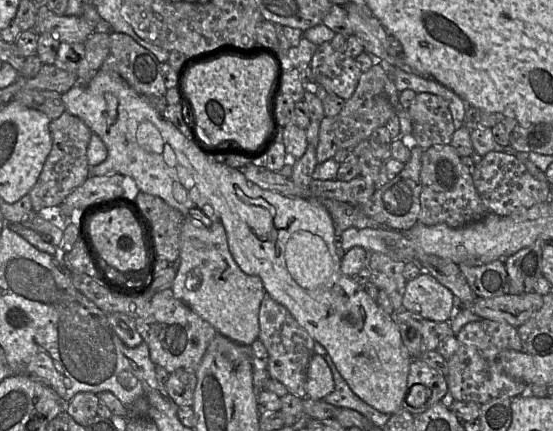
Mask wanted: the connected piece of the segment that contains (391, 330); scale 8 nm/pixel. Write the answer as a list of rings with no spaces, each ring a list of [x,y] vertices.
[[[98,70],[86,85],[75,85],[61,95],[66,111],[80,118],[92,131],[98,135],[107,148],[107,158],[102,163],[90,167],[90,175],[103,176],[108,174],[121,174],[131,177],[141,192],[151,194],[162,199],[167,205],[178,210],[182,215],[196,226],[210,227],[213,223],[221,223],[226,231],[228,247],[235,262],[240,269],[247,275],[258,276],[263,282],[264,289],[272,299],[287,308],[295,320],[303,327],[307,333],[319,344],[321,344],[332,358],[339,373],[348,383],[351,390],[364,402],[376,410],[392,415],[403,408],[403,401],[406,401],[408,392],[408,375],[412,357],[402,341],[401,333],[393,318],[386,314],[382,308],[372,300],[358,285],[353,277],[346,276],[341,271],[341,260],[336,252],[336,232],[332,217],[328,210],[321,204],[320,199],[309,198],[290,198],[265,190],[258,185],[247,180],[241,170],[227,166],[221,161],[213,160],[202,154],[190,139],[185,137],[173,124],[164,119],[158,110],[152,106],[146,98],[138,94],[129,84],[113,71]]]

